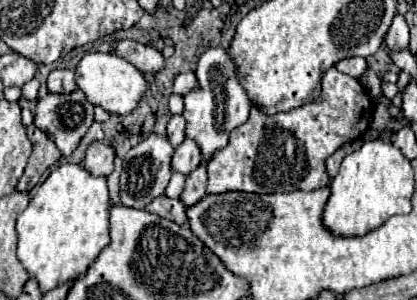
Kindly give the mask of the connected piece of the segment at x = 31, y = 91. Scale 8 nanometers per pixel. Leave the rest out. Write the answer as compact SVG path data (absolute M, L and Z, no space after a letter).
M32 79L32 81L28 81L22 87L22 97L26 101L34 101L34 99L38 99L38 89L40 89L40 81L38 79Z

